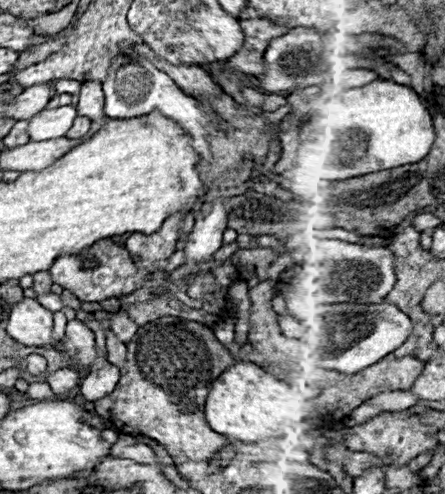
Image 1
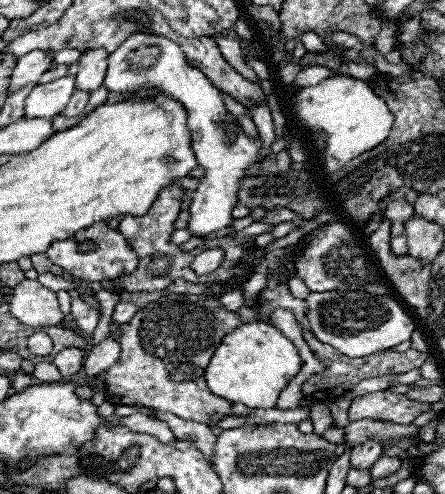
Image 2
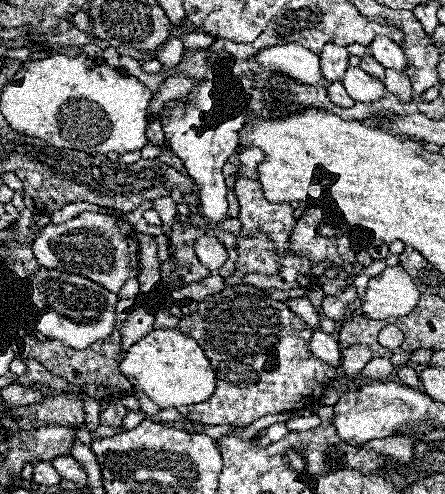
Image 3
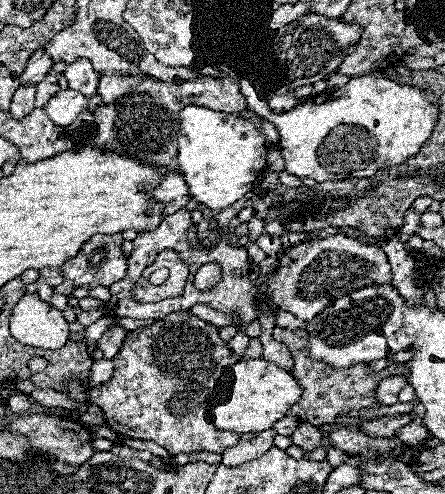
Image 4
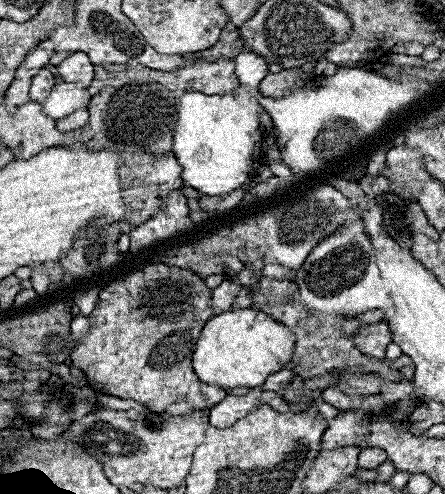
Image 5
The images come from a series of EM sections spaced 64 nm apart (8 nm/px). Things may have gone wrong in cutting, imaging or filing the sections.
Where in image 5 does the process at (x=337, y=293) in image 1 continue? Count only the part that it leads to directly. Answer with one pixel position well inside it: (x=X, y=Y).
(x=280, y=228)

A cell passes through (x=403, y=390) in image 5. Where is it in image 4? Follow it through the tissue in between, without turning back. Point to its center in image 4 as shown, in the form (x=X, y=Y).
(x=414, y=434)

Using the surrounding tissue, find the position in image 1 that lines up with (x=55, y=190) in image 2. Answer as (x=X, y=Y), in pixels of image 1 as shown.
(x=63, y=206)

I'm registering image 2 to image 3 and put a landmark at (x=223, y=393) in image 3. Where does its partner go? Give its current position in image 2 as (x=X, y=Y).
(x=201, y=389)

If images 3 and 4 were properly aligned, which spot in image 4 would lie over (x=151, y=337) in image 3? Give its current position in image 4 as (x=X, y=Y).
(x=265, y=364)

